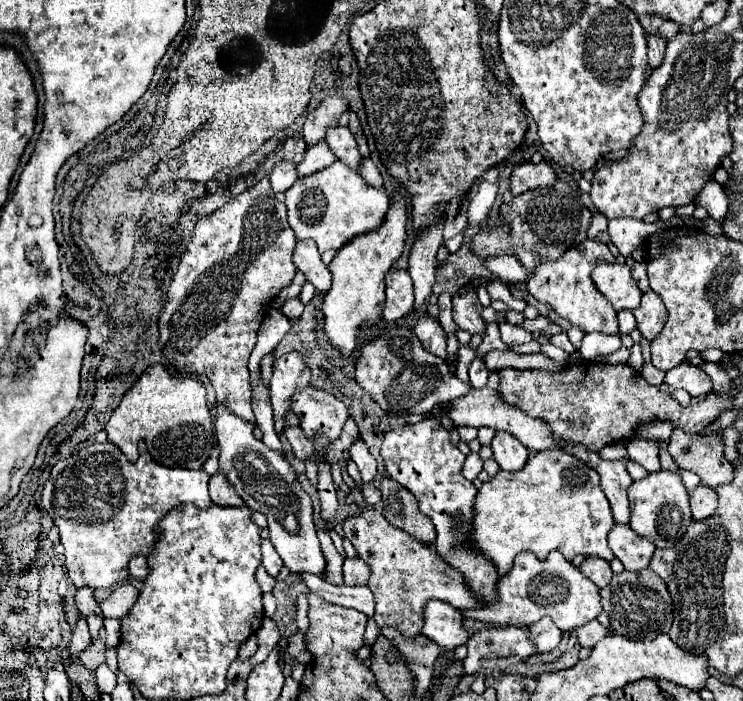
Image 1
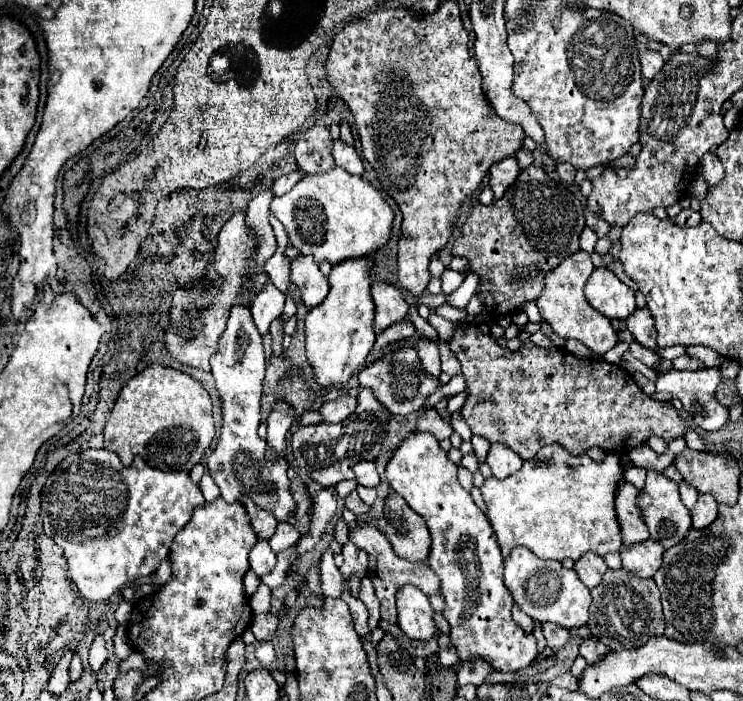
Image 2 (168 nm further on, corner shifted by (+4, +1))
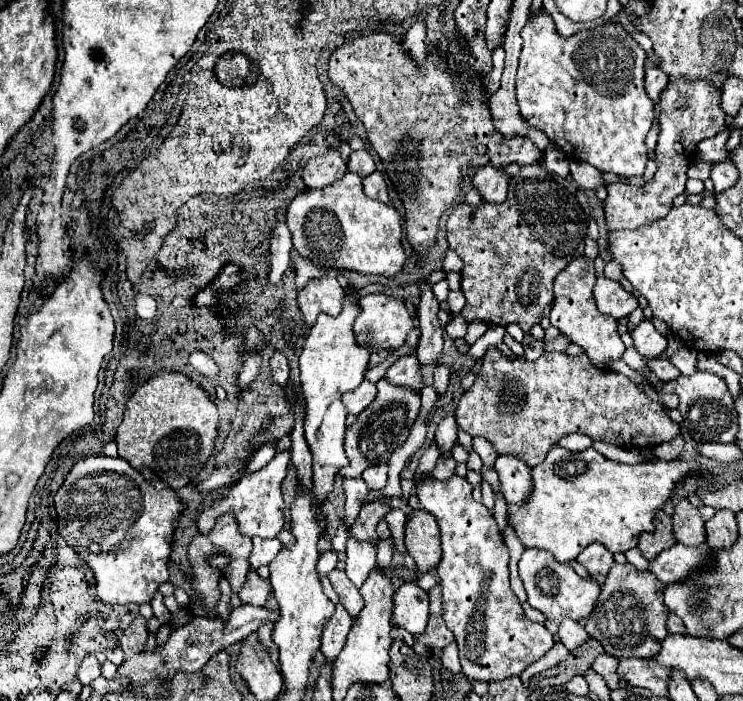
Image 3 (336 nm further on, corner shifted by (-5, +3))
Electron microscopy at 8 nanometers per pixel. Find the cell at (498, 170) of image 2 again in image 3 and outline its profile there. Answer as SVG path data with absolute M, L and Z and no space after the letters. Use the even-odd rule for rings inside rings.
M481 167L469 175L473 187L481 193L481 199L487 203L503 203L507 197L509 177L503 169L497 167Z

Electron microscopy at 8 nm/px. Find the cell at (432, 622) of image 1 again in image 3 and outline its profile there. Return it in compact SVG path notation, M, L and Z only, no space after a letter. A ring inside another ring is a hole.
M403 583L393 595L391 621L397 627L403 627L411 635L421 635L429 619L429 597L427 591L415 583Z

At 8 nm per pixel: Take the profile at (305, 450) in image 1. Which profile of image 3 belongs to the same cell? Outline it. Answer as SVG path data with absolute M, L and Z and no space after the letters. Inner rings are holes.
M381 379L377 383L377 389L379 389L379 393L377 393L375 401L363 413L357 415L357 421L353 425L347 427L345 453L351 463L349 463L349 467L341 469L341 477L361 477L361 473L367 467L387 463L391 453L405 443L409 429L419 415L421 395L417 391L399 387L399 385L391 385L385 379Z

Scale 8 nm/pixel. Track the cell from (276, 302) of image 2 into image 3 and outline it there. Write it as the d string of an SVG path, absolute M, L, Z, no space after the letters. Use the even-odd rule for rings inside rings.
M279 211L275 237L271 243L271 271L269 271L271 283L279 283L283 279L283 273L289 267L289 251L291 251L291 233L285 225L285 211Z

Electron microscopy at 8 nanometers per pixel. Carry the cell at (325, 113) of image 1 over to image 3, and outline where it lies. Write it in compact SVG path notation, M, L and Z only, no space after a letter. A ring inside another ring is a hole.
M329 149L327 155L315 157L305 165L303 171L303 181L307 189L323 189L343 177L347 171L347 165L343 163L341 155L337 149Z

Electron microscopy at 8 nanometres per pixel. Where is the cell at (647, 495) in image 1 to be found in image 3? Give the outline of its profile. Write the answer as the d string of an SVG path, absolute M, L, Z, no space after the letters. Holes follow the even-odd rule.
M687 499L675 505L673 533L675 539L683 545L701 545L705 541L705 523L701 519L701 513Z

